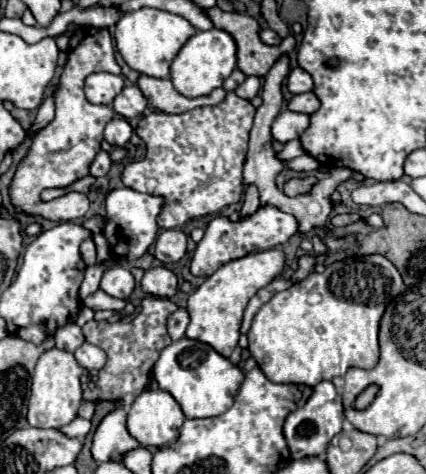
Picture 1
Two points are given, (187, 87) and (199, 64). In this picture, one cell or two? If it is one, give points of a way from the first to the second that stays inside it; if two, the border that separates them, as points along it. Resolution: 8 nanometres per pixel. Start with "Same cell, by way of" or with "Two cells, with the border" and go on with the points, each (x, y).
Same cell, by way of (193, 81)

